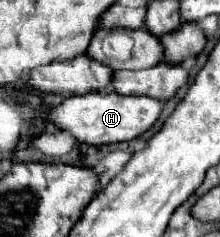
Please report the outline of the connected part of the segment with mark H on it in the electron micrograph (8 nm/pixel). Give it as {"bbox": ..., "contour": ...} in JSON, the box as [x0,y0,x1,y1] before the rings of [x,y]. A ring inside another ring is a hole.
{"bbox":[50,90,164,146],"contour":[[[110,90],[104,96],[102,92],[70,96],[50,112],[50,118],[62,130],[68,130],[78,142],[102,146],[128,142],[142,136],[158,120],[162,108],[164,108],[162,100],[150,100],[150,96],[118,96],[114,90]]]}

